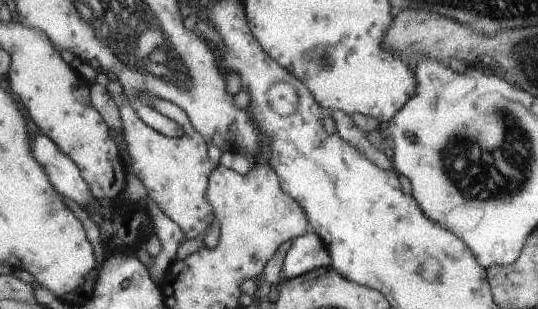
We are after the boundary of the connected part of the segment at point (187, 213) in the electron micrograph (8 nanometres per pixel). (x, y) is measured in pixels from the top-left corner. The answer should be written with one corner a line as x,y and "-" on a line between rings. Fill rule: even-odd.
111,81
105,87
112,95
118,107
120,119
122,119
124,135
121,140
126,142
130,158
132,158
131,173
142,182
148,191
148,197
154,200
162,213
177,227
180,227
185,240
197,238
216,219
212,205
208,203
206,191
210,185
210,175
219,164
216,165
210,160
204,137
192,127
188,115
180,107
164,99
148,98
154,109
160,110
162,115
171,121
176,121
183,130
180,138
168,138
161,135
140,119
118,81

